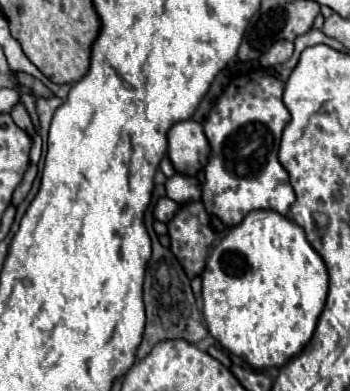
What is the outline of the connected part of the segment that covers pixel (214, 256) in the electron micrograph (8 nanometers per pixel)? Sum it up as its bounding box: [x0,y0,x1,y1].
[203,211,329,367]

